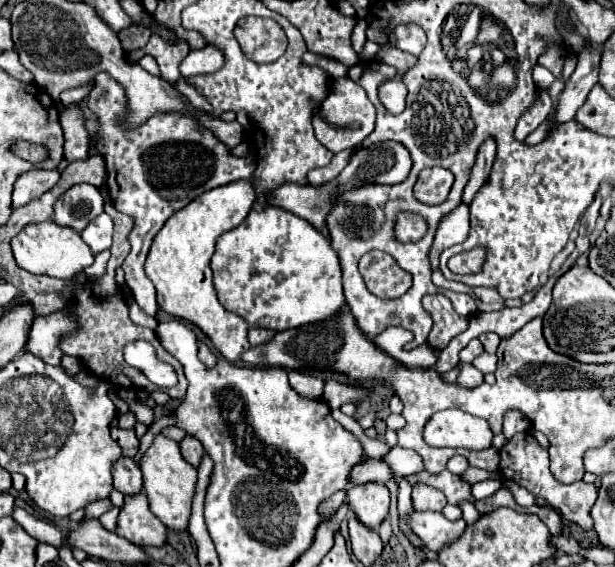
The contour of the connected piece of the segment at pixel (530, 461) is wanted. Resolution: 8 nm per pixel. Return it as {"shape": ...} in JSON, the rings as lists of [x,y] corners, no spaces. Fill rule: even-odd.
{"shape":[[[529,432],[515,434],[511,440],[507,440],[507,444],[501,448],[499,472],[503,474],[503,478],[513,480],[515,484],[527,488],[533,496],[547,500],[553,506],[553,510],[557,510],[565,520],[577,522],[585,530],[593,528],[591,508],[593,508],[593,504],[597,500],[595,484],[585,484],[583,480],[573,482],[573,484],[561,484],[559,480],[555,480],[551,470],[549,470],[549,454],[547,454],[547,450],[543,450]]]}

